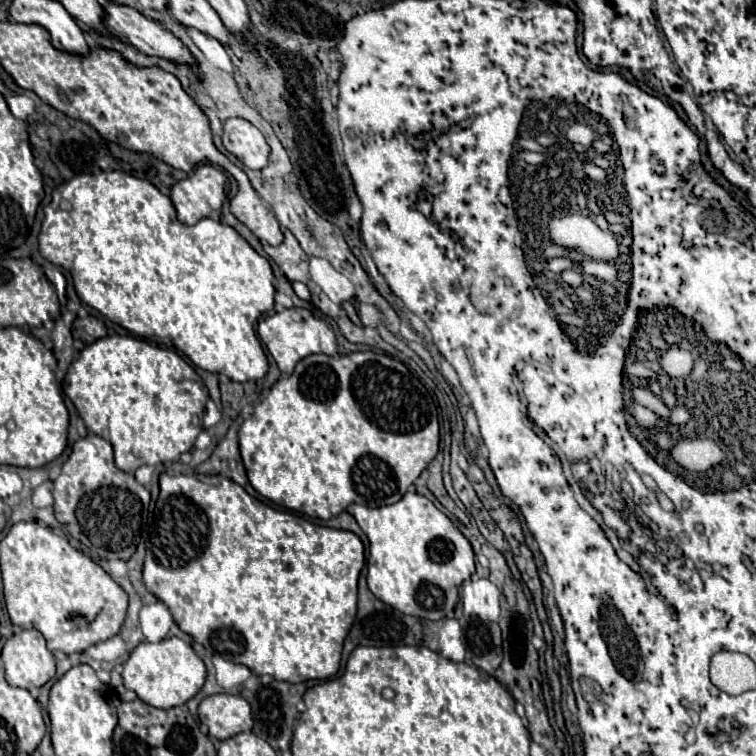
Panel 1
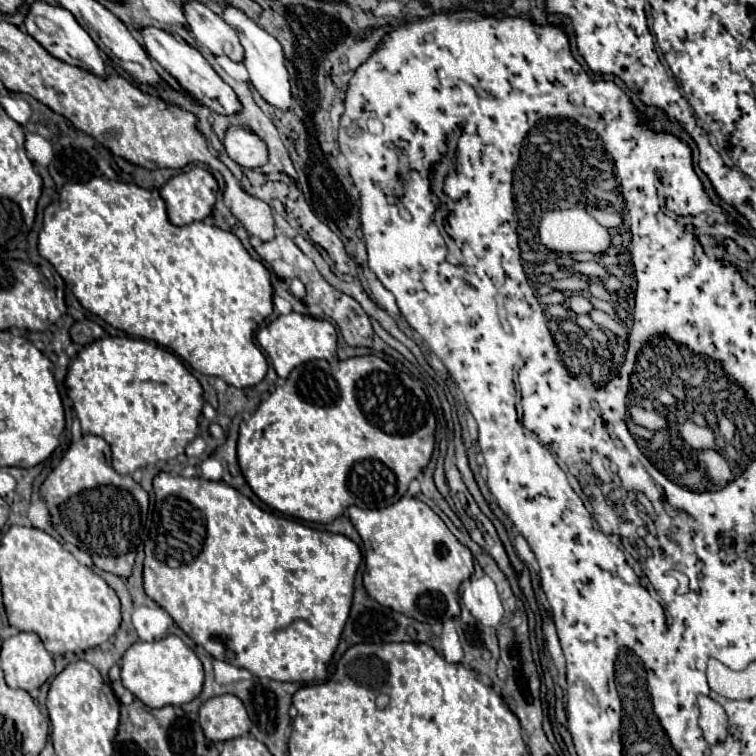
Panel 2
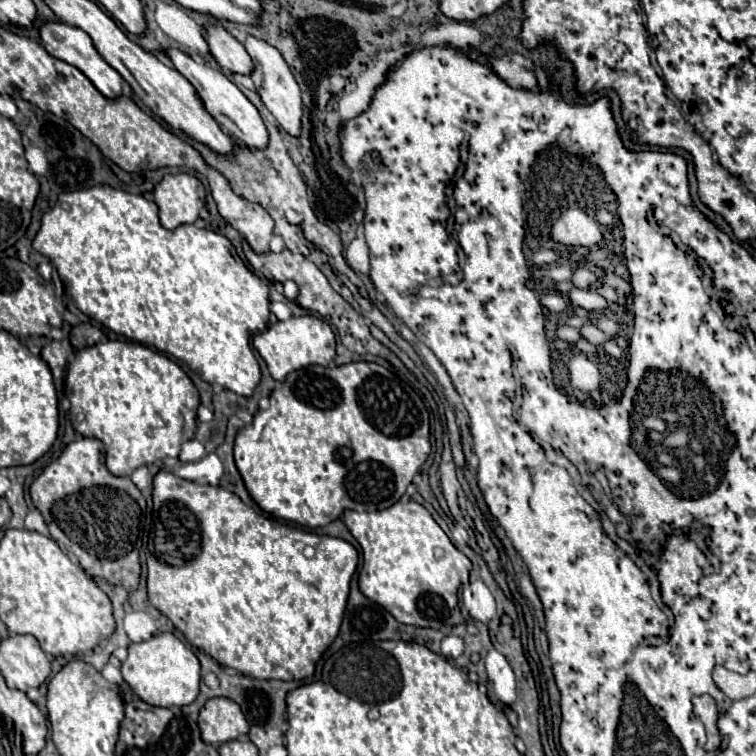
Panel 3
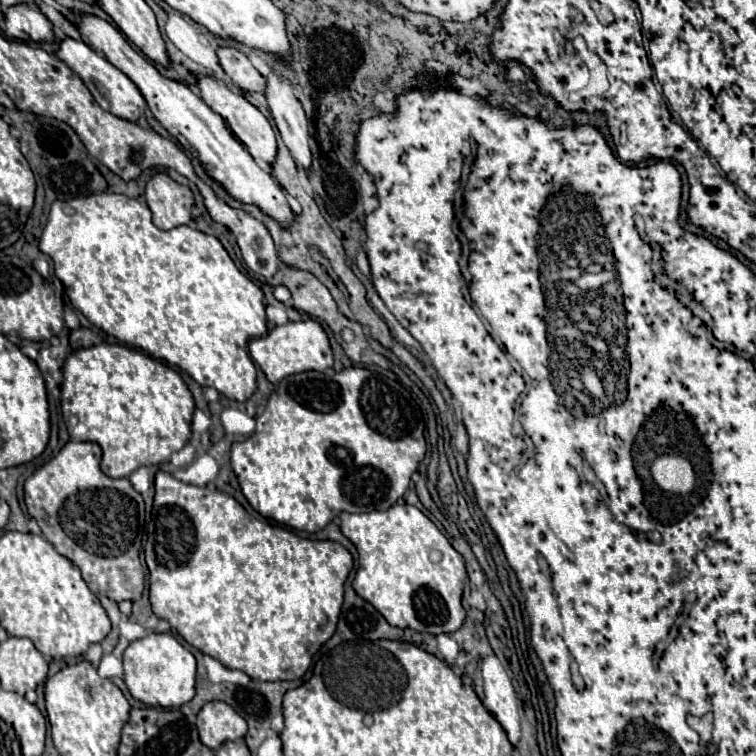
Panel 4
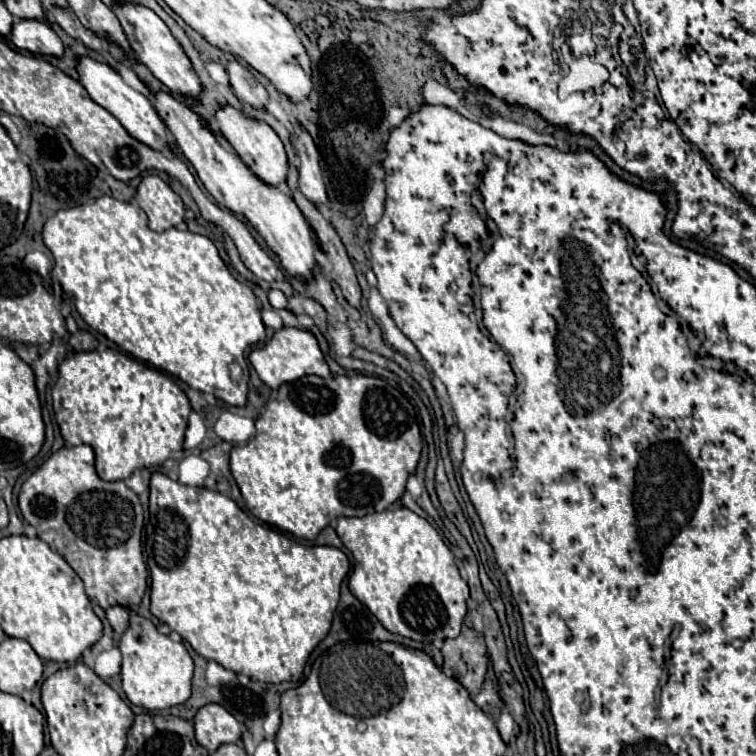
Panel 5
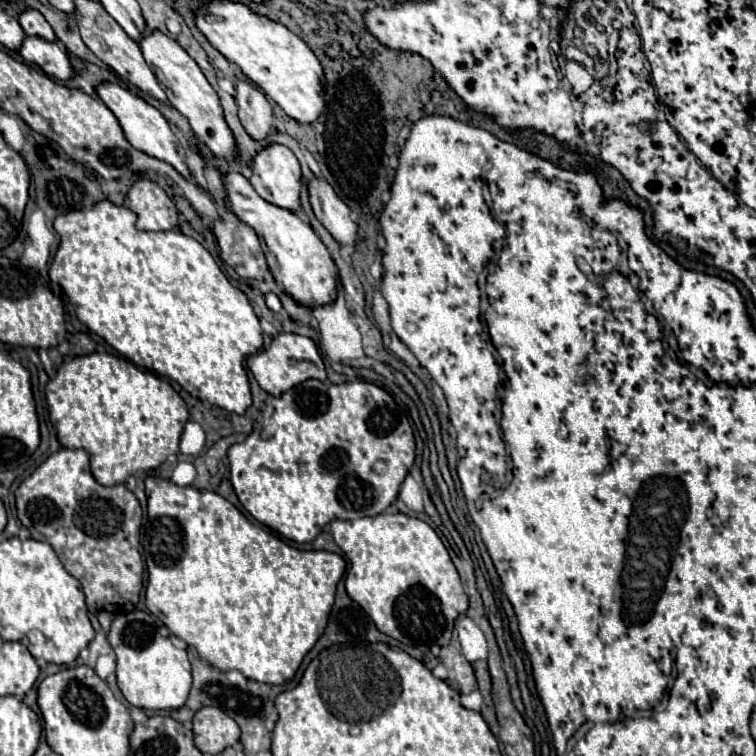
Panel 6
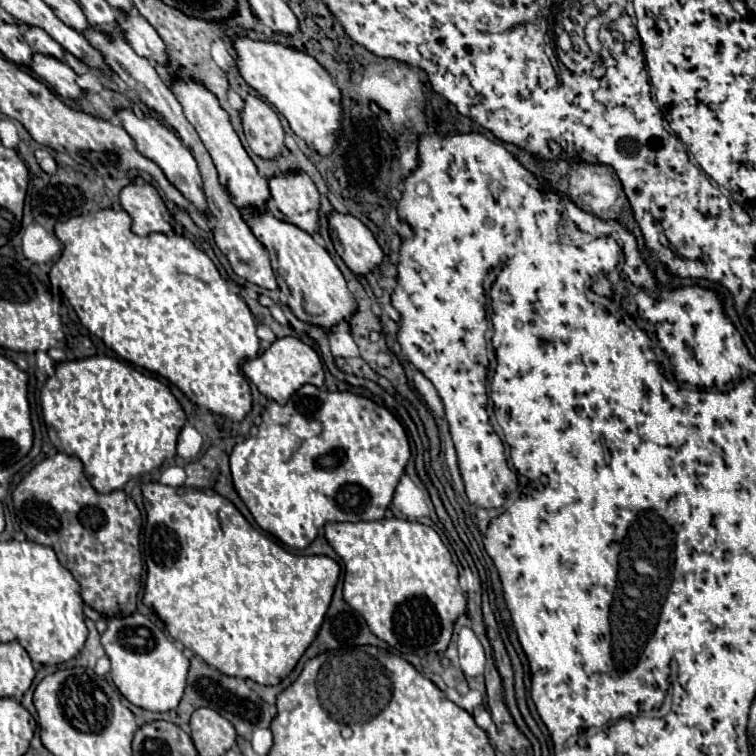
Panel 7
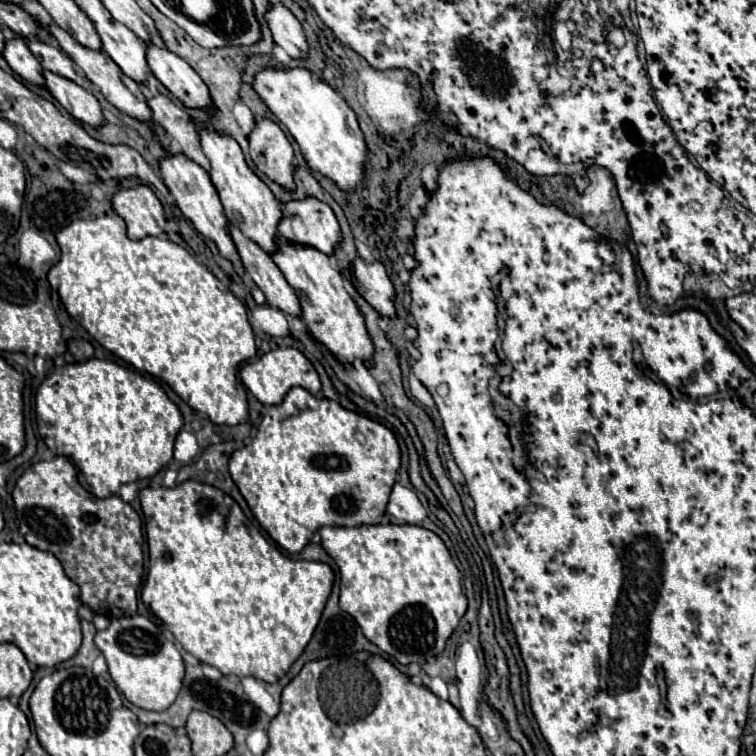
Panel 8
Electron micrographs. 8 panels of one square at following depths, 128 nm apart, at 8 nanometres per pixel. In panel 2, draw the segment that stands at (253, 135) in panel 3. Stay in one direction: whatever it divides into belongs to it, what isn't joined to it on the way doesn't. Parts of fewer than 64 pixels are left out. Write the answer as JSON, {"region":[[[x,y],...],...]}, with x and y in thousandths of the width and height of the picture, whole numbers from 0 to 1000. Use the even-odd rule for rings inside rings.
{"region":[[[206,34],[185,37],[185,48],[188,48],[188,61],[196,69],[196,74],[201,79],[206,79],[222,98],[228,98],[241,111],[241,116],[246,122],[259,127],[278,146],[299,151],[299,153],[304,153],[304,151],[317,146],[317,135],[315,135],[312,124],[307,122],[307,116],[283,95],[283,90],[270,79],[270,74],[259,63],[246,58],[233,45],[225,45],[220,40],[214,40],[214,37],[206,37]]]}

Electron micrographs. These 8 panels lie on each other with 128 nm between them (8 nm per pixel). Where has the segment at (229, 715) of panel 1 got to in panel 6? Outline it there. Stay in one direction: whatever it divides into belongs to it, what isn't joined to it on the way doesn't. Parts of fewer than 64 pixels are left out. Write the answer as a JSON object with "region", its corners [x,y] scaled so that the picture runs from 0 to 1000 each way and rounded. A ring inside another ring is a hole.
{"region":[[[275,934],[262,939],[254,958],[257,984],[267,997],[288,997],[317,979],[315,958],[291,937]]]}

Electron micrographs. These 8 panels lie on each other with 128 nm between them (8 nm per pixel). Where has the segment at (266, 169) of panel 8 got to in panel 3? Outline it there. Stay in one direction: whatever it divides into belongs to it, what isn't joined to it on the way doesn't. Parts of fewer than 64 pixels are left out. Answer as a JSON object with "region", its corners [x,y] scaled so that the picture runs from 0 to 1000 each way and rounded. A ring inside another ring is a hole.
{"region":[[[270,32],[272,56],[278,63],[278,71],[283,79],[294,87],[296,95],[315,95],[315,98],[331,98],[333,95],[333,79],[325,69],[325,63],[294,34],[288,32]]]}

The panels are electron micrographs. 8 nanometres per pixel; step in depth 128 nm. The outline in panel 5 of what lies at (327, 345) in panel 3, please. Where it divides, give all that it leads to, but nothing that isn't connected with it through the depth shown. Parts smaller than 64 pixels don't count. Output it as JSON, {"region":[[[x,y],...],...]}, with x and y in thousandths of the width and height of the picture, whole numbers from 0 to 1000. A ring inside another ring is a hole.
{"region":[[[370,434],[368,439],[362,439],[362,444],[352,455],[339,458],[328,474],[336,489],[341,492],[344,503],[354,508],[357,513],[368,513],[370,508],[394,503],[397,497],[405,497],[405,495],[418,495],[426,500],[437,497],[437,487],[429,476],[429,468],[421,458],[418,444],[402,434]]]}

